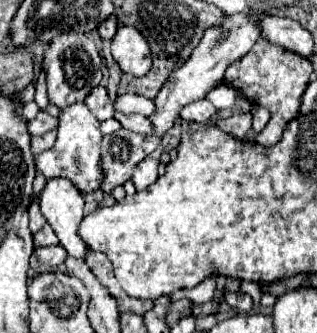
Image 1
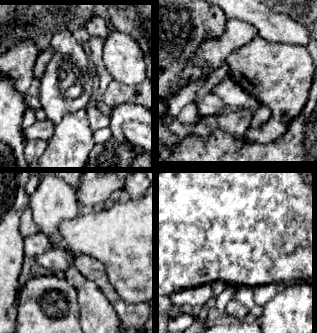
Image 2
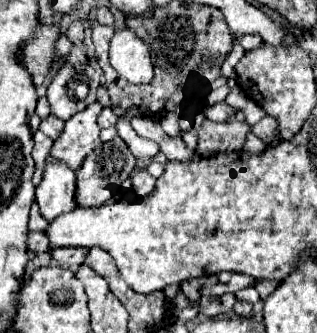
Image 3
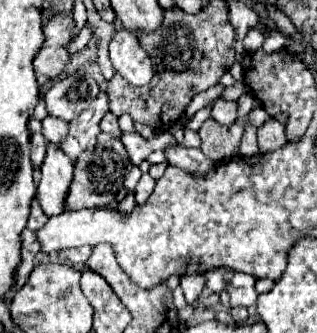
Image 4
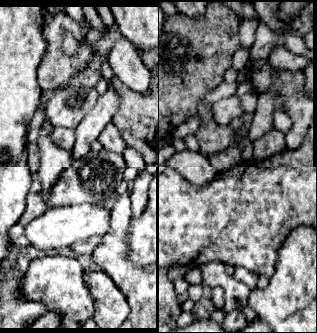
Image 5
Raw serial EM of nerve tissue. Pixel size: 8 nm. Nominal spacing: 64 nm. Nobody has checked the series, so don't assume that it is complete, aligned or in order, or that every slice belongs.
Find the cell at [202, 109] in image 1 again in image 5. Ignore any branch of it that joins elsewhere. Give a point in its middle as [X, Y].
[228, 109]

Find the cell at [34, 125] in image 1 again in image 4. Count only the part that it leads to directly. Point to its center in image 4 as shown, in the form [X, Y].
[55, 130]

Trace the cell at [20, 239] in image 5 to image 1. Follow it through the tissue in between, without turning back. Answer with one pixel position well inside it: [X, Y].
[47, 237]

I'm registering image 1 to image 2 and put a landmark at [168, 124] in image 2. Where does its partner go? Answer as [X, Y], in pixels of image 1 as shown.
[169, 130]

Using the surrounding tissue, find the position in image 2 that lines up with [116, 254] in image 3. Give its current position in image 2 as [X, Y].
[109, 260]

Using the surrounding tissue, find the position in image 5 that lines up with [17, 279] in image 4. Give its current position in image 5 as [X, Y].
[14, 273]

